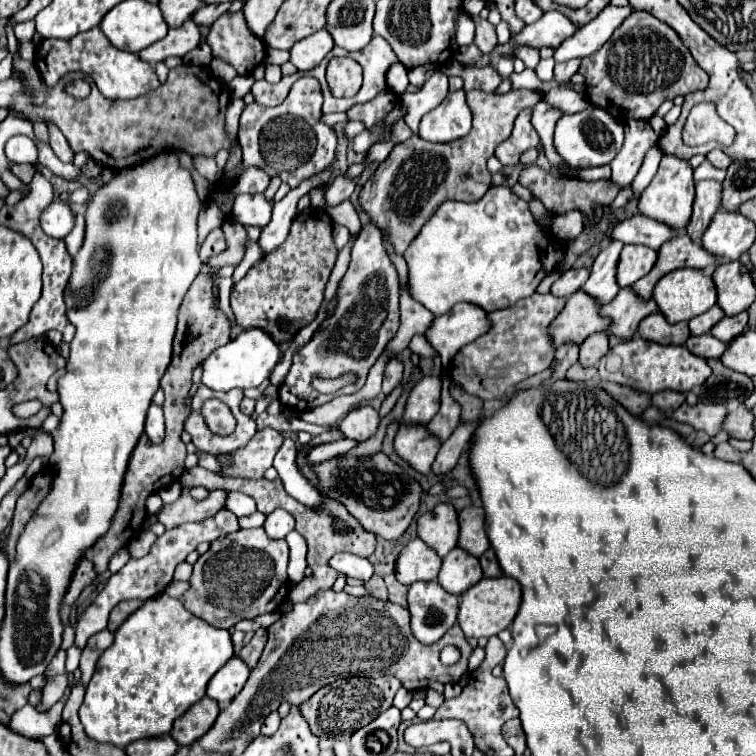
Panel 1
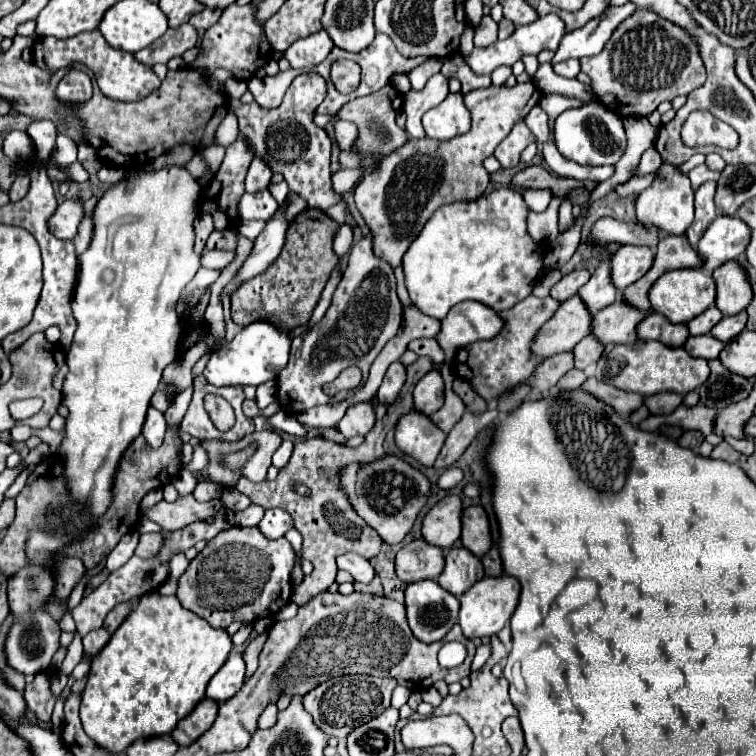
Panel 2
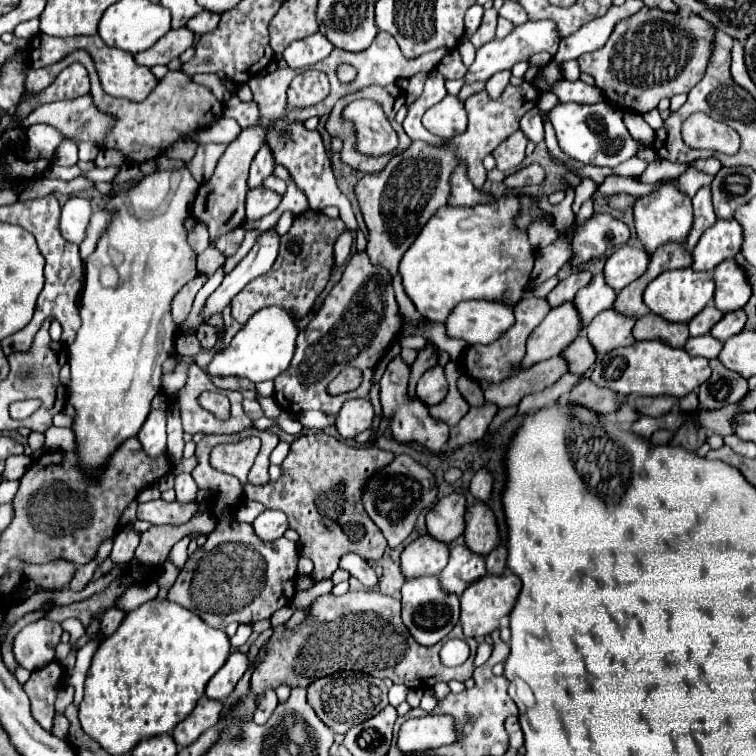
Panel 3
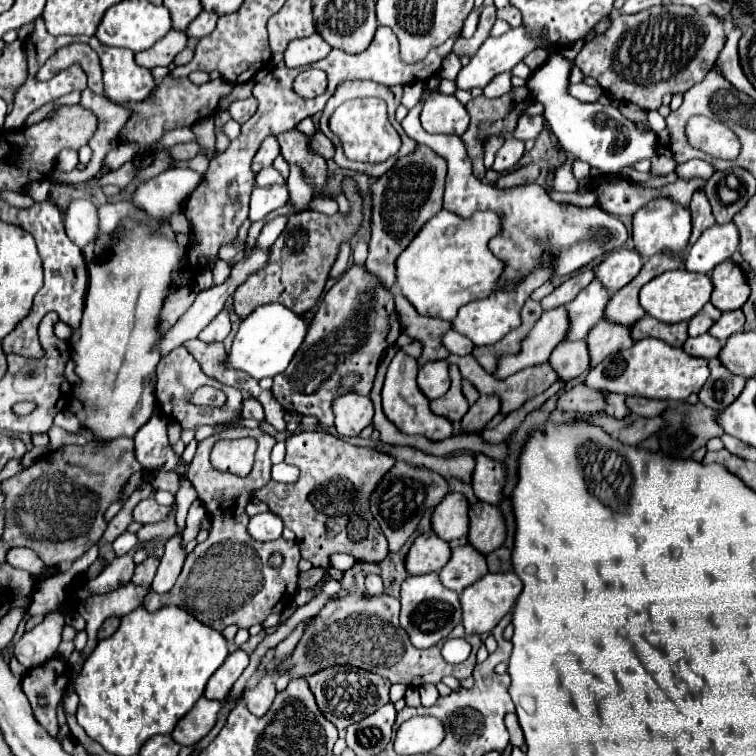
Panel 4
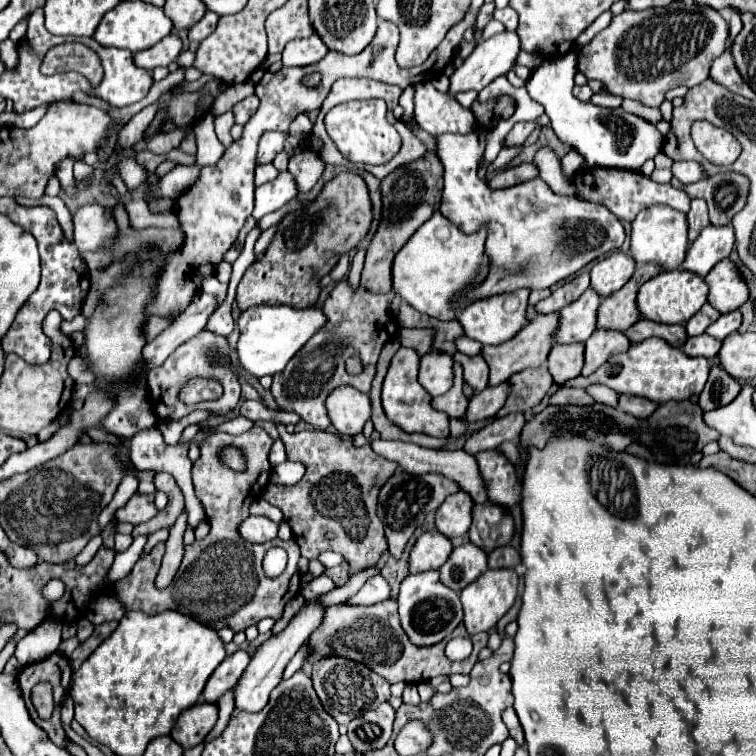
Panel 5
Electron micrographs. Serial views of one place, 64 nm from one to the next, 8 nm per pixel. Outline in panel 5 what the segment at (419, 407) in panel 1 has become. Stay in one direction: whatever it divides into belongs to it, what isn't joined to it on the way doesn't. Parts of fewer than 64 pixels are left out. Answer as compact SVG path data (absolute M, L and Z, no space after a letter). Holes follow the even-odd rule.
M430 350L420 360L420 374L418 382L430 396L442 396L452 388L452 356L446 352Z

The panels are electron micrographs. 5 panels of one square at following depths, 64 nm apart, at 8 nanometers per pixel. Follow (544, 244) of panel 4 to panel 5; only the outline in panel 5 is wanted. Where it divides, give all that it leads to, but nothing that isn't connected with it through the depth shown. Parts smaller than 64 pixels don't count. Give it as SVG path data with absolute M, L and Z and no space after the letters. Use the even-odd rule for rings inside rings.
M478 128L464 136L462 134L444 134L444 136L436 138L438 156L444 164L444 194L442 194L440 212L452 224L456 224L464 234L472 234L482 228L486 228L486 232L488 232L486 248L484 248L484 254L490 260L488 274L476 288L472 288L472 292L470 290L460 292L460 296L454 300L458 312L476 300L490 298L496 294L516 292L520 288L528 288L528 290L550 288L556 282L574 276L580 268L584 268L592 260L620 248L626 238L620 220L606 206L596 204L596 202L586 202L580 198L566 198L566 196L554 194L552 188L540 178L516 184L512 188L490 190L486 180L482 180L478 176L478 164L480 164L480 154L484 154L484 148L486 148L486 136L488 136L488 130Z

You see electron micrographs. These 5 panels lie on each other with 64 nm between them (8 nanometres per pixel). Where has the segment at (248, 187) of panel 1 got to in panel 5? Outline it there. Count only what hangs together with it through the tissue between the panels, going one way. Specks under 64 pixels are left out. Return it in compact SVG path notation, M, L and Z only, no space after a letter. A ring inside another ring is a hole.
M276 130L264 132L264 136L260 138L260 146L258 146L258 164L272 162L274 156L284 150L286 138L288 138L288 132L276 132Z

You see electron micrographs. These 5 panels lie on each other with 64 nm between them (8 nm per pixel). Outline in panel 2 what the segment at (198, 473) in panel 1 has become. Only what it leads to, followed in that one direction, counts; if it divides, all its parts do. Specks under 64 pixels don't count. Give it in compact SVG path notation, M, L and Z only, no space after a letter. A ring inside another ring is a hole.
M420 356L412 366L408 366L408 380L406 380L406 384L404 384L396 404L392 404L388 408L386 416L380 422L376 422L376 426L366 434L364 444L360 444L358 448L350 448L350 446L338 444L338 442L328 440L324 436L304 438L304 440L294 444L292 458L290 458L290 480L266 482L268 484L268 496L262 496L264 486L254 484L254 482L250 482L246 478L238 480L236 488L242 494L246 494L254 504L260 504L264 508L282 508L282 510L290 512L296 530L304 538L304 542L302 542L302 556L314 564L314 572L308 578L304 578L302 584L294 586L292 600L296 604L306 604L308 600L312 600L312 596L324 592L334 582L334 578L336 578L336 556L346 554L346 552L356 552L356 554L360 554L366 560L378 556L380 546L382 546L382 538L378 536L378 532L374 532L358 516L358 512L354 510L354 506L346 498L346 492L340 488L340 472L342 472L342 468L346 468L352 462L356 462L356 464L372 464L372 462L376 462L376 460L386 456L386 450L382 448L386 432L392 430L396 426L398 418L414 406L412 390L414 390L416 382L432 366L434 366L434 362L428 356ZM300 484L310 490L308 496L302 496L302 494L296 492L296 488Z

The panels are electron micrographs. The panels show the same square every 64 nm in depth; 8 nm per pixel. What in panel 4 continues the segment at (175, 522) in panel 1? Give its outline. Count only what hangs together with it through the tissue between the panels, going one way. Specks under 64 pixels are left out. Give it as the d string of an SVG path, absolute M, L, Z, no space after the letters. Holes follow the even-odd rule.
M146 498L140 500L136 504L136 508L132 510L132 520L140 522L140 524L148 524L148 522L158 522L164 518L164 514L170 512L170 506L160 506L154 498Z

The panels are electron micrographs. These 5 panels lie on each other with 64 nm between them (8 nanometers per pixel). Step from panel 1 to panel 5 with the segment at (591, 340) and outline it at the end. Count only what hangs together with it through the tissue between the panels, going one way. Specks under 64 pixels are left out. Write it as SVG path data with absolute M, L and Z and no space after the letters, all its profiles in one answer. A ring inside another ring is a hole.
M554 344L548 354L548 372L560 386L564 380L576 378L584 364L584 344Z

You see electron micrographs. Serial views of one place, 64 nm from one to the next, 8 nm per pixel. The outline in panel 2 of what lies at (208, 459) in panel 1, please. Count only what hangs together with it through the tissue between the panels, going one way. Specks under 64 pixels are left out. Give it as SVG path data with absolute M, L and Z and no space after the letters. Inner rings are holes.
M196 446L196 448L194 448L194 458L192 458L192 462L182 464L182 468L188 470L188 472L192 472L192 474L196 474L196 470L200 472L206 464L208 464L208 456L206 456L204 448L202 448L202 446Z

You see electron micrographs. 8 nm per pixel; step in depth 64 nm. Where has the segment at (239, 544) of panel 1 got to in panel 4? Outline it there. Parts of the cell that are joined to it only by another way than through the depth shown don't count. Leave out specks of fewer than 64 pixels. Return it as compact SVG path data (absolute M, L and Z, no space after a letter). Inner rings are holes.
M260 428L248 430L226 430L216 436L210 436L202 442L198 442L198 450L194 460L188 468L188 480L198 492L198 498L204 506L212 506L212 528L206 538L206 542L198 544L184 562L182 568L182 580L176 580L174 588L166 594L158 594L152 590L152 578L156 574L156 568L160 564L158 558L146 558L144 562L136 564L132 584L148 588L148 594L142 600L142 606L148 612L156 612L164 606L178 606L186 610L188 614L194 614L202 624L222 632L226 626L238 626L238 628L250 628L254 624L262 624L270 614L278 614L284 610L284 606L290 602L292 594L298 592L298 562L300 562L300 550L296 548L296 542L278 538L276 544L260 544L254 542L246 534L248 514L246 504L252 500L252 492L260 490L264 484L270 482L270 450L276 444L276 440L262 432ZM252 436L258 442L256 458L252 472L246 478L240 478L230 472L216 470L210 462L210 452L214 444L222 438L246 438ZM240 544L240 546L232 546ZM272 552L280 552L284 556L284 564L274 570L268 564L268 558Z

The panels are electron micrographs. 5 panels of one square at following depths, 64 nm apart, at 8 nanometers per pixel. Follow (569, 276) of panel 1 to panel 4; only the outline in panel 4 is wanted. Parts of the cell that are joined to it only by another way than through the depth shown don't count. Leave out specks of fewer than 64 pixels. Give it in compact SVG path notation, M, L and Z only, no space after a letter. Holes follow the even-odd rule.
M590 268L582 270L580 274L570 276L566 282L556 286L552 294L542 298L542 302L540 302L542 308L544 310L552 310L552 308L558 308L558 306L564 306L564 304L572 302L580 294L580 290L584 290L592 280L594 280L594 272Z

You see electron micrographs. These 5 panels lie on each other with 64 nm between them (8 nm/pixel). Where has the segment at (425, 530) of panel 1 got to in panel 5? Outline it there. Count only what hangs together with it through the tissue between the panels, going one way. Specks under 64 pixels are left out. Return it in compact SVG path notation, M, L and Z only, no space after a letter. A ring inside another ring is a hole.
M460 490L456 494L450 494L436 510L436 528L448 538L462 536L470 528L472 506L474 502L468 492Z

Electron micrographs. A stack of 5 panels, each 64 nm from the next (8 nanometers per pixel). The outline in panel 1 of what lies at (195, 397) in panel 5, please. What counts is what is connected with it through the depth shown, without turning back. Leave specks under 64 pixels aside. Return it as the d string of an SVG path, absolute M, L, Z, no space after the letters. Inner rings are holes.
M210 398L205 401L202 406L202 414L206 418L206 424L216 434L232 434L234 432L234 426L236 426L236 418L232 416L230 408L224 406L222 400L218 398Z

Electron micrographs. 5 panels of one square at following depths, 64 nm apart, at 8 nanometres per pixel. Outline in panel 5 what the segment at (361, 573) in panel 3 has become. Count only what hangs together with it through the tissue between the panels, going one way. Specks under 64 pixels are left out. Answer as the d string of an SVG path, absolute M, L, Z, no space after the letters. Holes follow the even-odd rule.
M322 552L322 554L318 556L318 560L322 562L322 566L324 566L324 568L333 568L338 566L344 558L336 552ZM378 574L378 576L372 576L364 588L360 588L354 596L350 596L346 600L346 604L364 604L364 606L370 606L370 604L380 604L380 602L386 602L390 600L390 584Z

